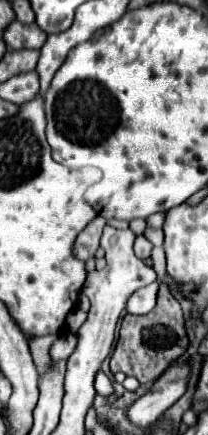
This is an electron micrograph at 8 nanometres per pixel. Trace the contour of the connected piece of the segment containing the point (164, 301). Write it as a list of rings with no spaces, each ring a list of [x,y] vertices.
[[[163,284],[161,294],[157,296],[157,306],[145,314],[145,316],[133,316],[125,314],[121,330],[119,330],[119,342],[115,346],[115,352],[111,356],[111,372],[123,372],[125,376],[135,376],[139,382],[155,380],[163,374],[163,370],[181,354],[187,352],[189,338],[185,332],[185,318],[179,300],[169,292],[169,288]]]

